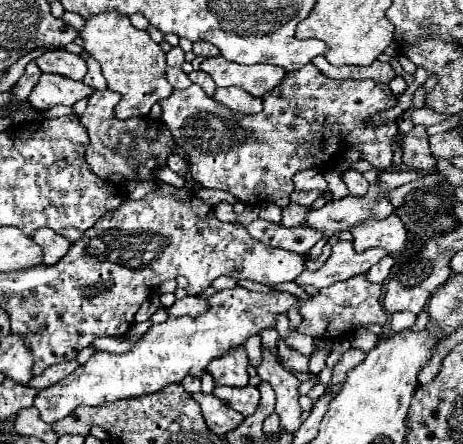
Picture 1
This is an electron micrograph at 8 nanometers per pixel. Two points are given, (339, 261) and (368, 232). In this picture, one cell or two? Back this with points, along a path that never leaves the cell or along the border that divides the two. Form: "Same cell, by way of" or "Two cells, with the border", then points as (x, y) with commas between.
Two cells, with the border (351, 243), (351, 247), (353, 247), (353, 249), (356, 252), (362, 253), (366, 250), (378, 247), (387, 251), (387, 255)

